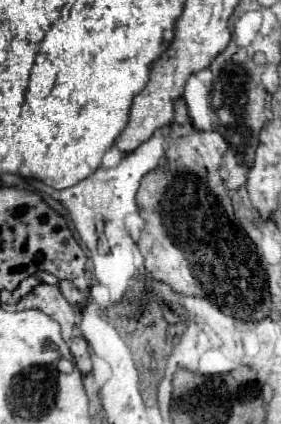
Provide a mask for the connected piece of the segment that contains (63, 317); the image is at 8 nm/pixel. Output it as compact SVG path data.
M39 283L29 295L25 295L17 303L17 311L25 311L25 309L39 309L39 311L47 313L51 319L55 319L61 325L63 339L65 341L71 339L73 329L77 325L77 313L73 309L73 305L67 303L67 299L59 291L59 287Z

